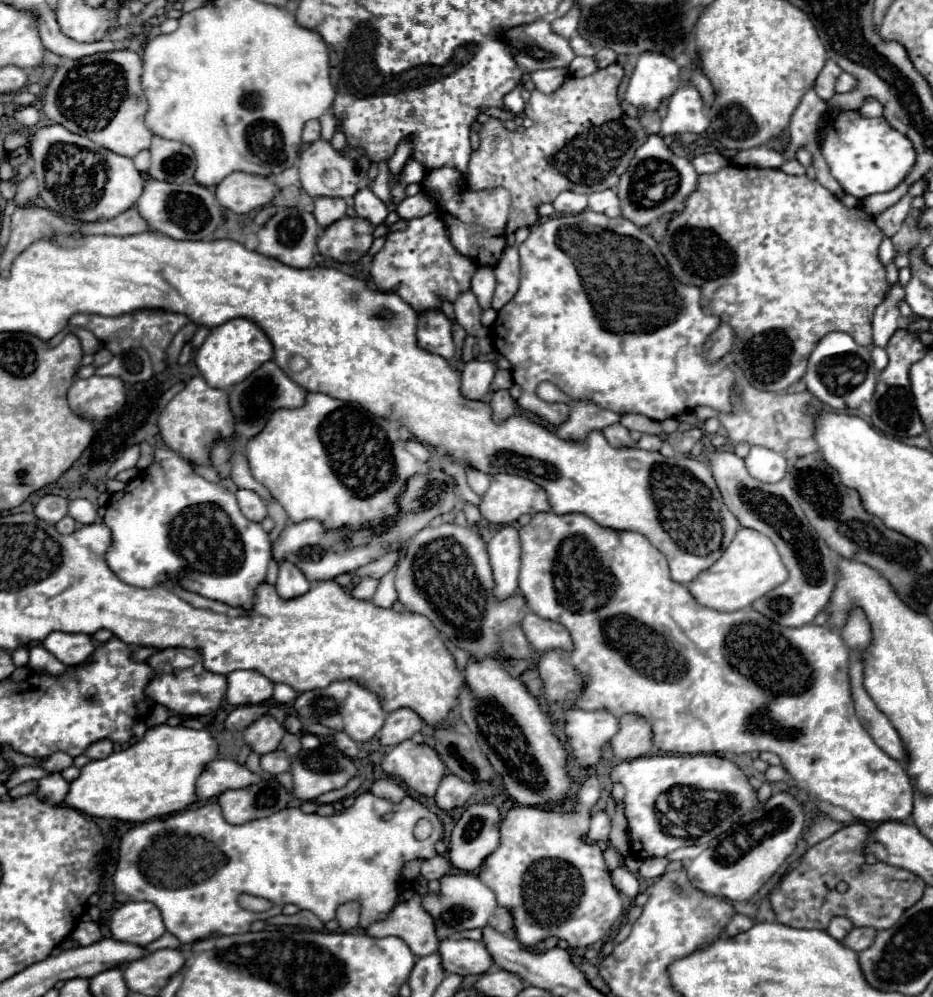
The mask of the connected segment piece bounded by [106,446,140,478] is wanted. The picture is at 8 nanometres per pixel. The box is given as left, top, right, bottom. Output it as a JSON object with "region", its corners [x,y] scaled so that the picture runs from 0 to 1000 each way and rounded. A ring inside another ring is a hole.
{"region":[[[137,449],[137,451],[133,451],[133,455],[118,467],[118,471],[116,471],[116,479],[124,479],[124,475],[126,473],[131,473],[131,471],[137,471],[137,469],[144,469],[146,467],[146,463],[148,463],[148,457],[150,457],[150,449]]]}

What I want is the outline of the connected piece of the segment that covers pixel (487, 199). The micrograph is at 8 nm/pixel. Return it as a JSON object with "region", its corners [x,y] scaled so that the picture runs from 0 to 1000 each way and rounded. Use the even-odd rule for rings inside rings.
{"region":[[[474,166],[459,171],[452,181],[454,195],[469,205],[472,219],[478,225],[484,247],[517,267],[532,267],[542,247],[542,219],[547,211],[547,195],[542,189],[504,191],[497,187],[497,179],[489,169]]]}

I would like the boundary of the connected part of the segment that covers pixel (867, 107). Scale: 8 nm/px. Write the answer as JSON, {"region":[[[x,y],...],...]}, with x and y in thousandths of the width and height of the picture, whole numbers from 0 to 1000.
{"region":[[[935,100],[935,102],[926,102],[926,106],[924,106],[920,112],[922,112],[922,116],[926,116],[926,118],[939,118],[939,116],[945,114],[945,106],[943,106],[943,102]]]}

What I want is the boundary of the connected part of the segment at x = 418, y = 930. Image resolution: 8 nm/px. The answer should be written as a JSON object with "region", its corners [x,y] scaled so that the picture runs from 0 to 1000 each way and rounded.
{"region":[[[444,897],[439,903],[424,907],[414,921],[399,925],[390,937],[403,941],[427,939],[448,961],[467,955],[469,949],[465,925],[459,921],[459,917],[454,917],[454,911],[450,909],[450,897]]]}

